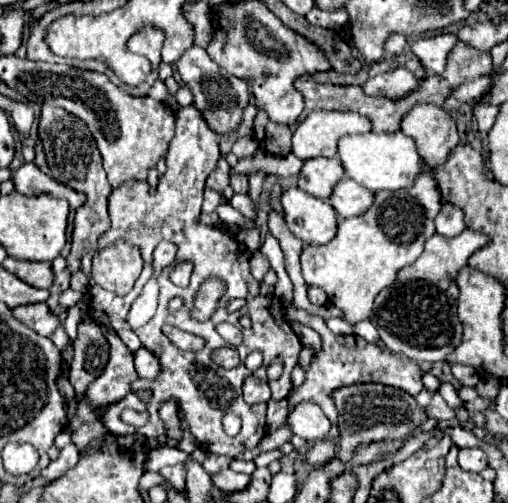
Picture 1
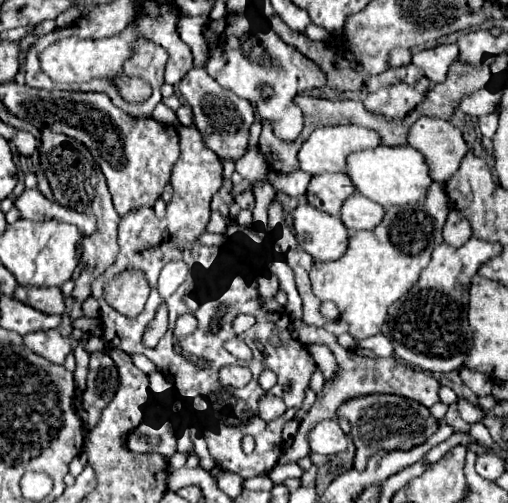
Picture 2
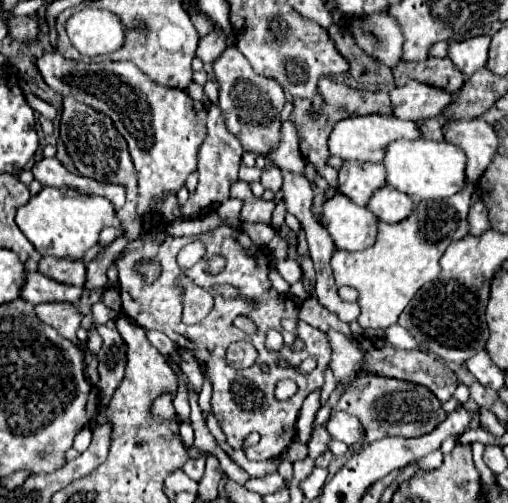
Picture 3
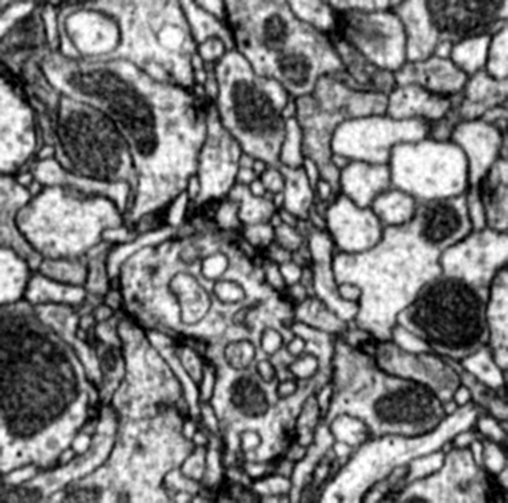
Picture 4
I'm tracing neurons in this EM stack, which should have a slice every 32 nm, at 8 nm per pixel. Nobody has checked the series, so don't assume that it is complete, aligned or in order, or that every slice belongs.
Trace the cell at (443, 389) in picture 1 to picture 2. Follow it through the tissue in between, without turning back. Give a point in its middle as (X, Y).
(469, 412)

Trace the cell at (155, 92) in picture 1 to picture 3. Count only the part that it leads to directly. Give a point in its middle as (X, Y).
(195, 91)

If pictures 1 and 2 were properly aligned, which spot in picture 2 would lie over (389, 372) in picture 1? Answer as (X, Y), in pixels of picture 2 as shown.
(402, 385)

